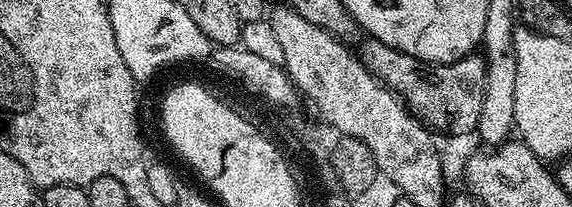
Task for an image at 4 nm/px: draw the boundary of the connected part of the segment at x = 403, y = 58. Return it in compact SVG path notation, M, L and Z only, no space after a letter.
M369 35L363 36L358 43L356 56L362 66L391 93L401 98L411 115L427 129L435 134L447 133L450 137L462 137L477 130L480 103L484 103L485 56L471 55L447 65L433 65L418 61L404 51L396 51Z

